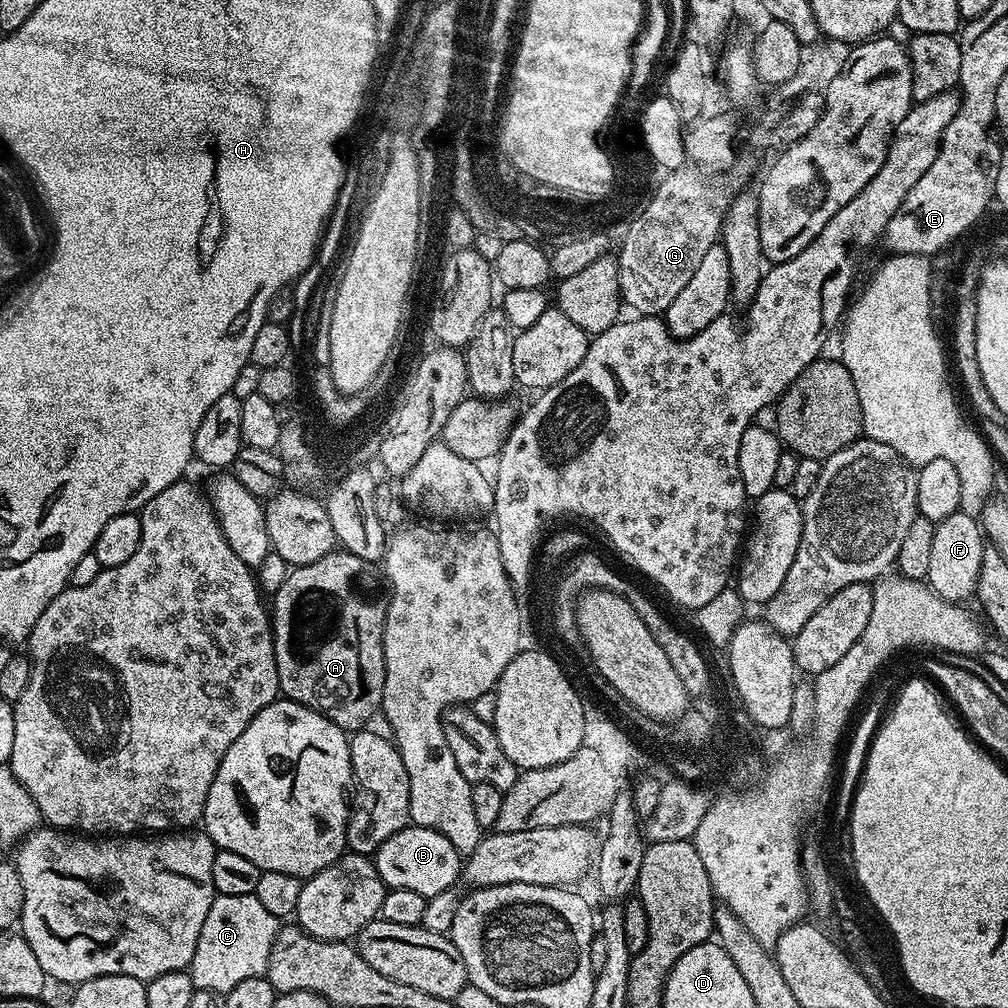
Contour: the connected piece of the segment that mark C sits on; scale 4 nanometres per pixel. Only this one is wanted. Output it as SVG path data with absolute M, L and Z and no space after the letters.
M255 894L216 895L206 922L202 922L198 946L194 946L190 965L192 984L196 989L225 993L234 990L238 982L246 982L246 978L267 976L270 950L281 927L281 917L270 914Z

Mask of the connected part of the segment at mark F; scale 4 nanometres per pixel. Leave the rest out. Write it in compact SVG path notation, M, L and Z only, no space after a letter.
M959 511L950 514L950 518L935 521L927 584L952 604L971 601L978 582L978 570L982 570L985 549L986 537L977 517Z

